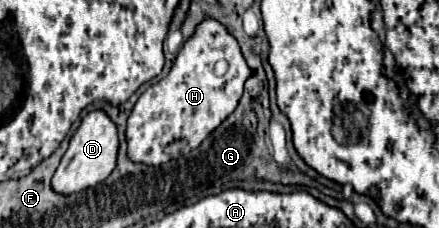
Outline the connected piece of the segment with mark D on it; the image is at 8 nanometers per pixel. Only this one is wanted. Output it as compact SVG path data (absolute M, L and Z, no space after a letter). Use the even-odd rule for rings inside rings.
M92 110L88 112L78 130L74 132L74 136L70 138L70 146L62 156L62 162L52 178L54 190L62 192L62 194L70 194L70 192L80 192L86 190L102 180L106 180L110 176L110 172L116 168L116 156L118 156L118 130L116 124L110 120L110 116L104 110Z

